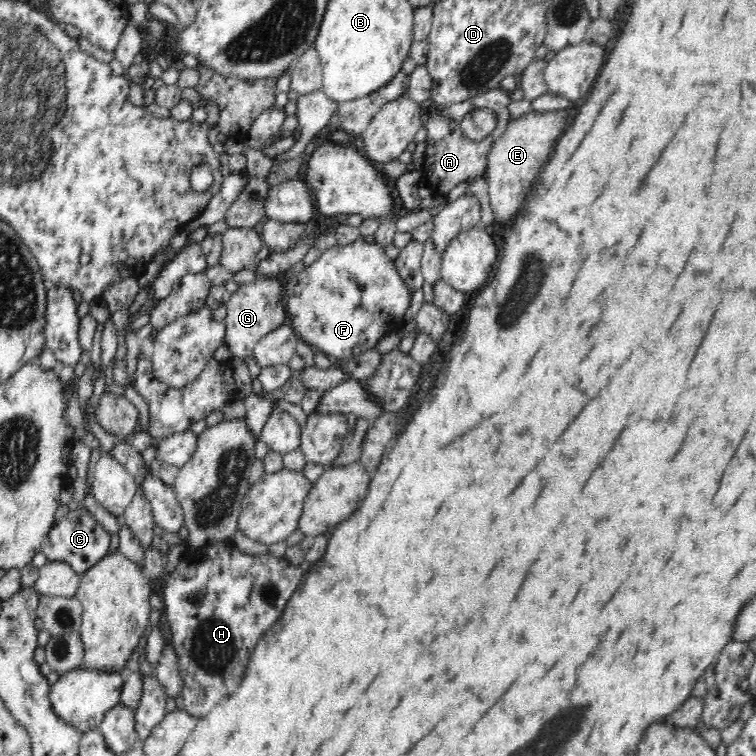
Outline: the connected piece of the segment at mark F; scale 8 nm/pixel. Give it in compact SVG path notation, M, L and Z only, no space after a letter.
M362 236L354 242L327 248L312 264L297 274L285 276L287 324L308 345L321 350L327 356L338 359L350 359L370 350L386 335L401 334L404 314L410 308L413 292L408 289L404 279L396 270L395 261L384 253L384 247L378 243L366 242Z

